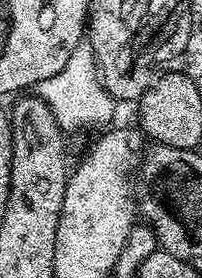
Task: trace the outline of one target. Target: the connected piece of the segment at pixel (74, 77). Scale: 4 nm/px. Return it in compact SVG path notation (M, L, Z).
M89 42L78 43L72 57L68 57L68 65L64 65L64 69L60 69L60 73L56 73L51 79L37 83L32 91L37 98L46 102L48 109L52 109L63 132L78 131L81 127L101 128L103 125L115 122L113 119L116 100L110 96L108 89L102 83L98 61Z

